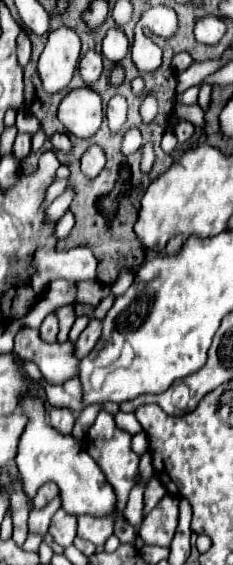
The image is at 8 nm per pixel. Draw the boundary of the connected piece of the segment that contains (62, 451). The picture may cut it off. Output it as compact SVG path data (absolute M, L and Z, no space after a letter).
M30 396L22 400L22 412L28 416L28 426L20 438L18 454L16 454L16 466L22 476L22 484L26 490L26 496L29 498L30 509L33 509L32 500L44 482L56 482L60 488L62 500L61 508L64 508L68 514L88 514L88 516L110 516L114 514L114 536L120 538L120 542L130 542L134 544L136 530L132 524L124 520L122 514L116 512L116 498L112 486L106 482L102 470L96 466L96 462L88 456L84 442L74 440L72 436L62 436L56 432L48 422L46 422L46 410L42 400Z

